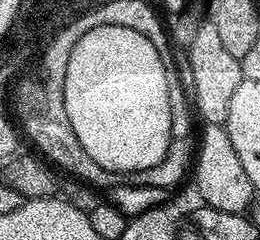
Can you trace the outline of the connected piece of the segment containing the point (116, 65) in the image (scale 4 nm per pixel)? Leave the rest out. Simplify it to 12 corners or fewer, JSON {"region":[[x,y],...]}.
{"region":[[103,23],[68,52],[70,127],[98,167],[164,161],[172,112],[150,39]]}

